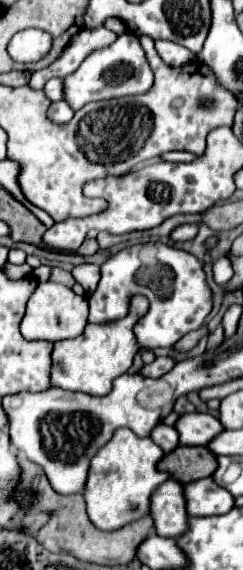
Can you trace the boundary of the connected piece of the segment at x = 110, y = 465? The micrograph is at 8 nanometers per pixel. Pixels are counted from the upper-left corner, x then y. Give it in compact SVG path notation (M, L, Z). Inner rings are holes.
M119 428L115 436L93 456L89 478L85 484L85 502L89 520L99 530L119 530L149 514L151 494L171 476L157 470L163 450L151 438L139 438L127 428Z

